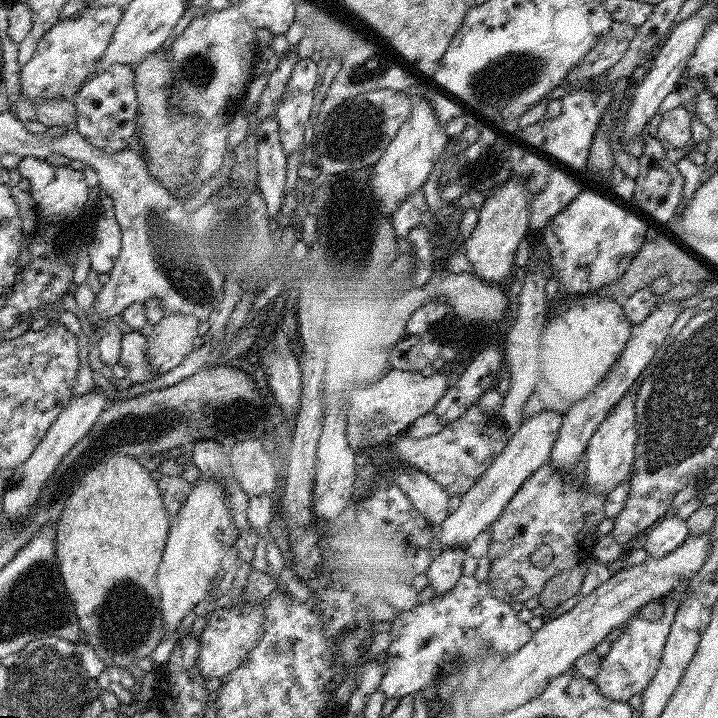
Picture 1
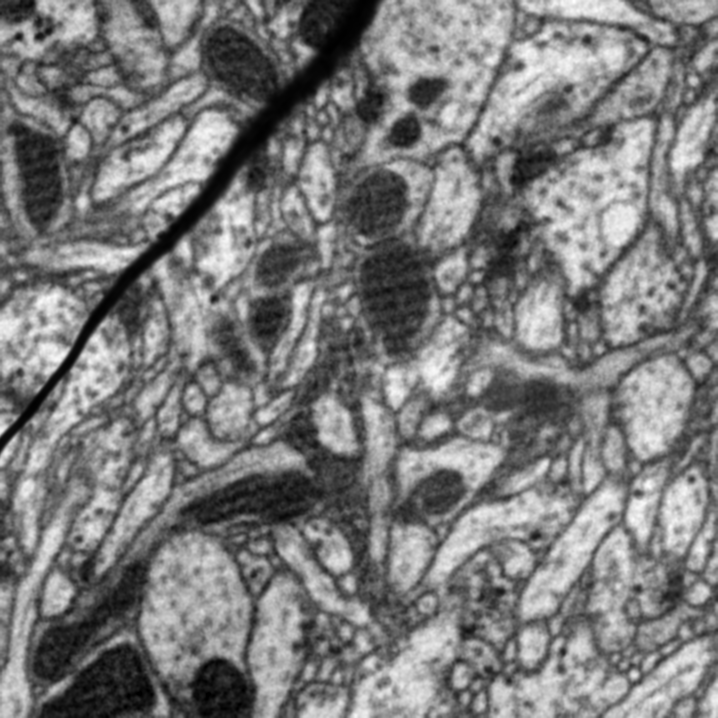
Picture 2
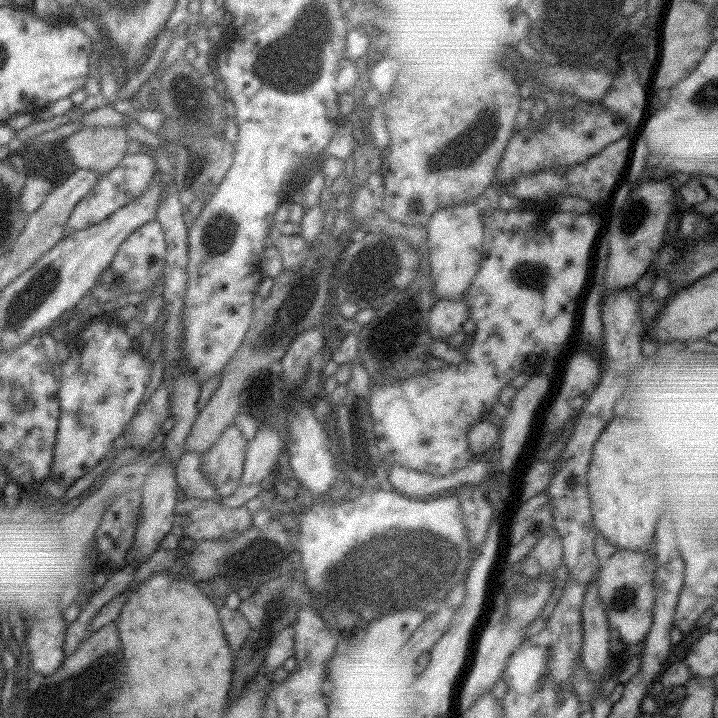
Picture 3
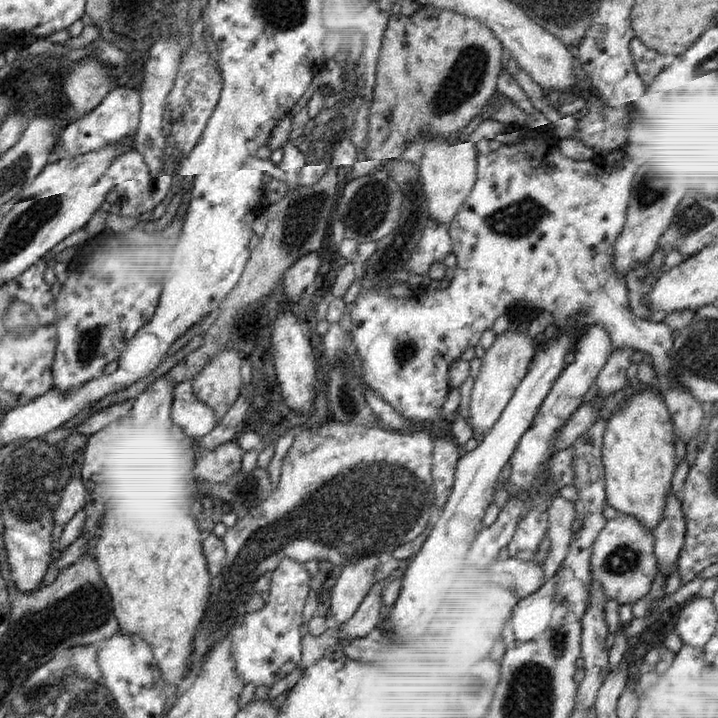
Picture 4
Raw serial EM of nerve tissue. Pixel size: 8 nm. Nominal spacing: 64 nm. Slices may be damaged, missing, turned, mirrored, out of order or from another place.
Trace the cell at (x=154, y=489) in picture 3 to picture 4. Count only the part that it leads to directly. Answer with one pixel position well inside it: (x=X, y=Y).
(x=152, y=412)

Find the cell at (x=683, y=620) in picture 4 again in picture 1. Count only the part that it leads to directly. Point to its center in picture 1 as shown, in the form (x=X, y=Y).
(x=667, y=538)

